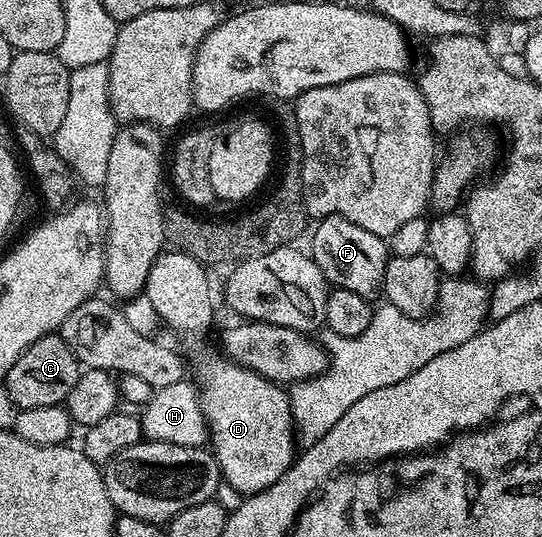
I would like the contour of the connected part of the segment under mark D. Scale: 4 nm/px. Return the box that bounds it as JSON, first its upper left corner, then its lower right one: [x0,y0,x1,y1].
[190,349,298,495]

